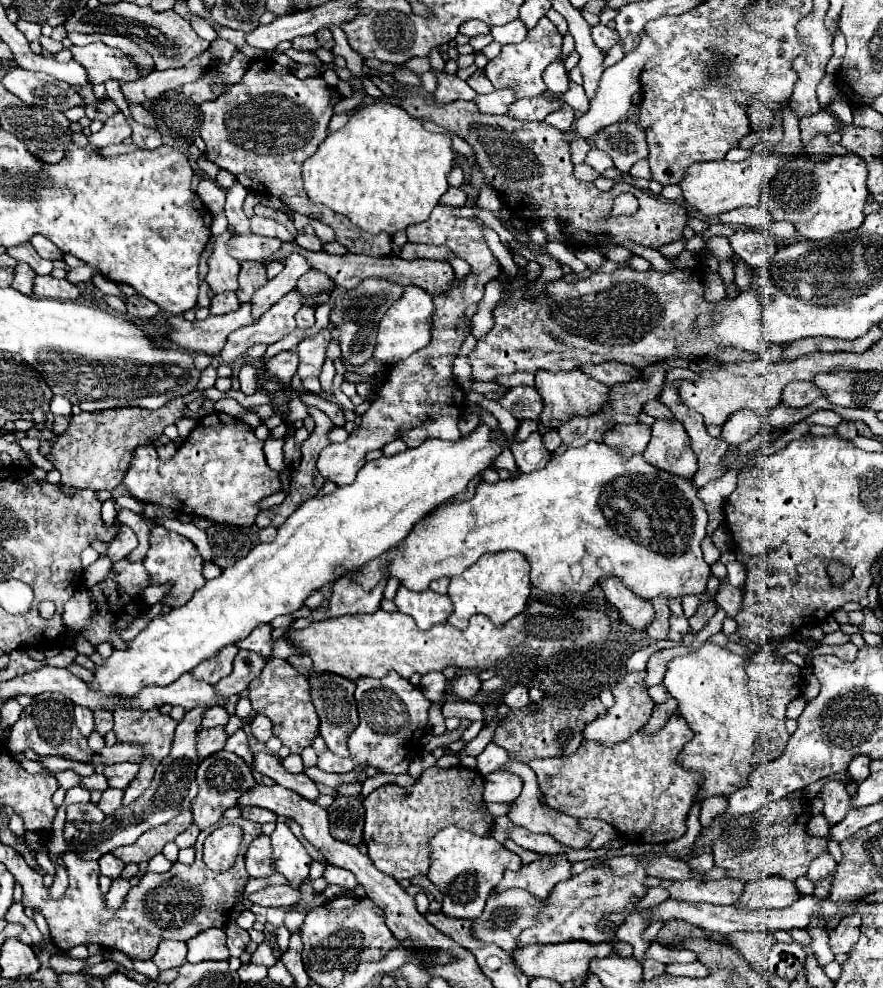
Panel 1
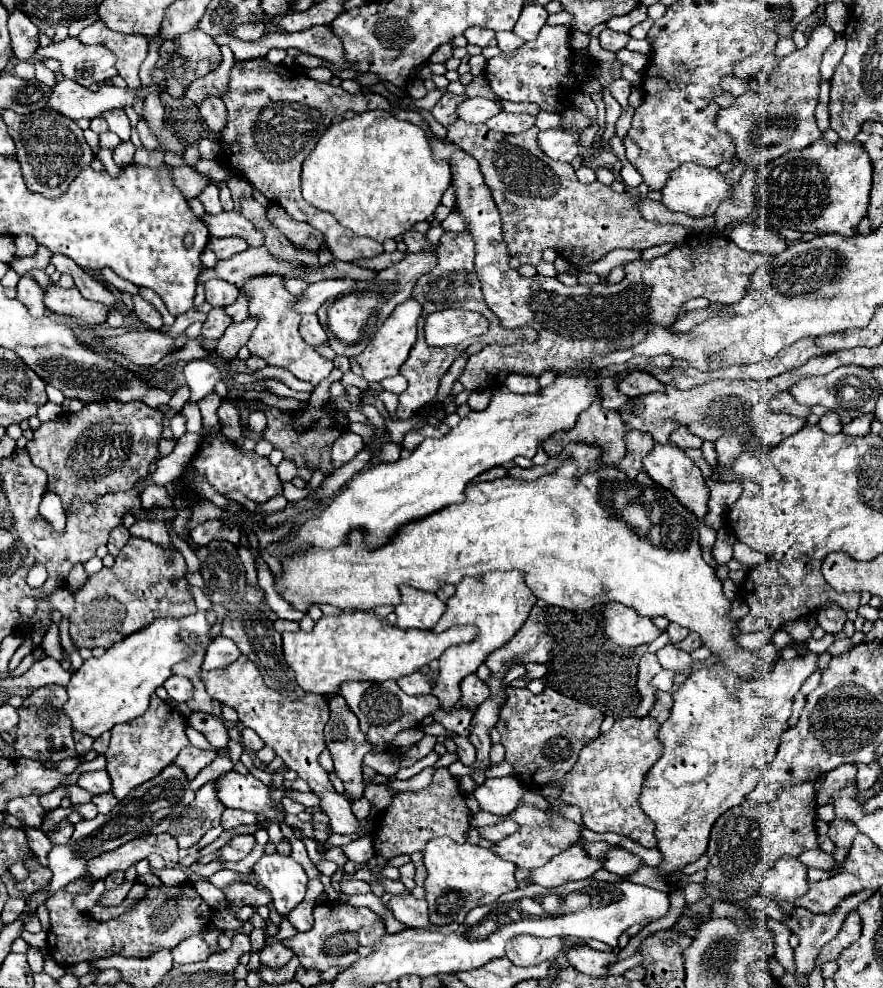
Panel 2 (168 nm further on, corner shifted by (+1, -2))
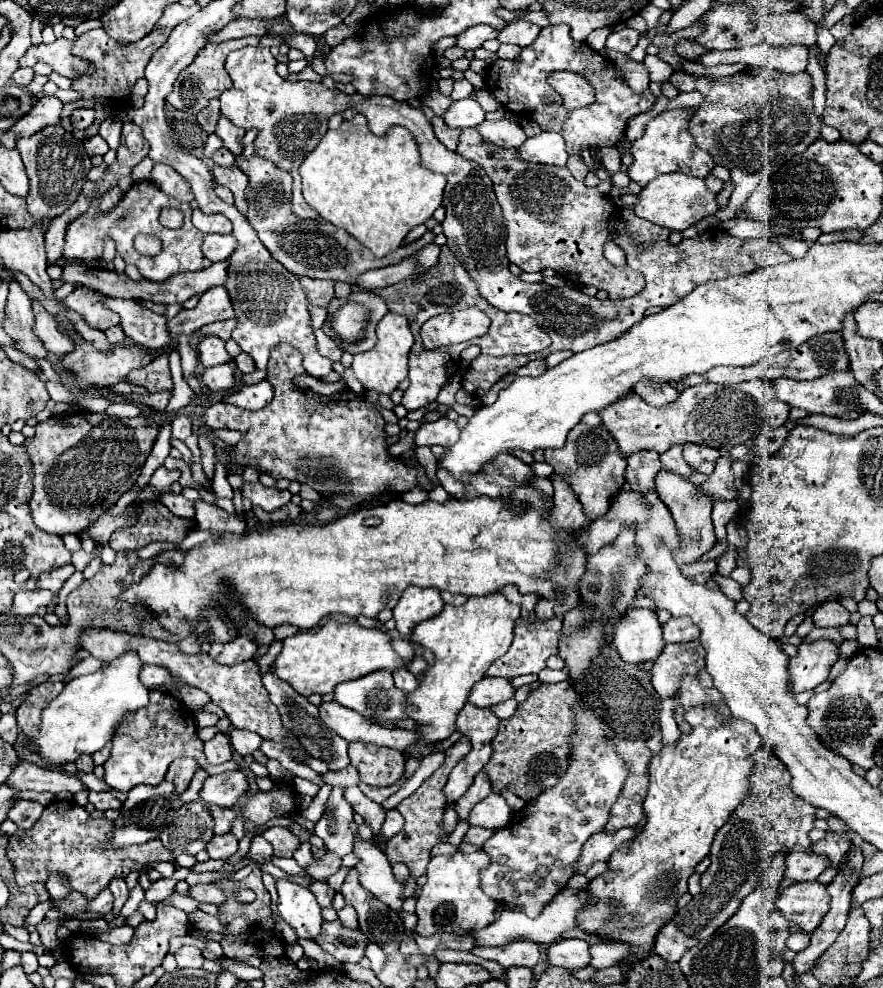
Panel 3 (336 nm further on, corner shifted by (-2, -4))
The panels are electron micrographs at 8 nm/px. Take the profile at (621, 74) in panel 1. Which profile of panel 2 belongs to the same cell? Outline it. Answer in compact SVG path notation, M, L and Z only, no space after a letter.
M543 130L539 136L541 150L553 160L571 162L579 154L579 130Z

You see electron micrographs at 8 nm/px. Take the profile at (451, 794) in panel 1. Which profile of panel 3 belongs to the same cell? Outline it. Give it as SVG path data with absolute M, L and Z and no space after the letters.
M462 736L452 748L448 748L448 750L444 752L444 754L446 754L444 764L442 764L428 780L424 780L422 786L420 786L410 798L406 798L406 800L398 806L398 812L404 816L406 824L404 824L402 832L398 832L394 838L388 840L388 844L386 844L386 856L388 856L388 860L390 860L390 864L394 864L394 862L406 864L410 875L414 879L418 879L426 873L431 850L436 846L436 842L440 842L442 836L446 836L446 832L440 828L440 824L442 824L442 814L444 814L444 808L446 808L446 796L444 796L442 788L444 788L444 784L446 784L446 780L448 780L450 770L452 770L470 750L472 750L470 738Z

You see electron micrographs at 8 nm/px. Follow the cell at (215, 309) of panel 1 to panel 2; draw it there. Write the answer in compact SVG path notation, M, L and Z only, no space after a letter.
M223 306L221 308L213 308L207 314L207 320L205 320L203 328L201 328L201 334L205 338L219 338L229 324L231 324L231 318L229 318L229 314L225 314L225 308Z

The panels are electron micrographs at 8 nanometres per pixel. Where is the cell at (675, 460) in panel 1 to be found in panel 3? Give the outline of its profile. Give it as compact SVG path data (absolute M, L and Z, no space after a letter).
M662 470L658 474L656 492L658 492L660 500L666 504L666 508L672 512L672 518L674 518L676 528L678 528L680 548L676 550L676 562L678 564L698 562L716 544L716 534L714 534L712 520L710 520L712 502L708 500L708 496L700 496L694 484L686 482L682 476L678 476L674 472L668 472L668 470Z

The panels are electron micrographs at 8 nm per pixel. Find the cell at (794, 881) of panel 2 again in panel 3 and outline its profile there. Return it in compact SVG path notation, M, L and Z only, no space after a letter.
M792 848L786 856L786 876L798 882L816 880L828 868L828 860L824 856L816 856L812 850Z

